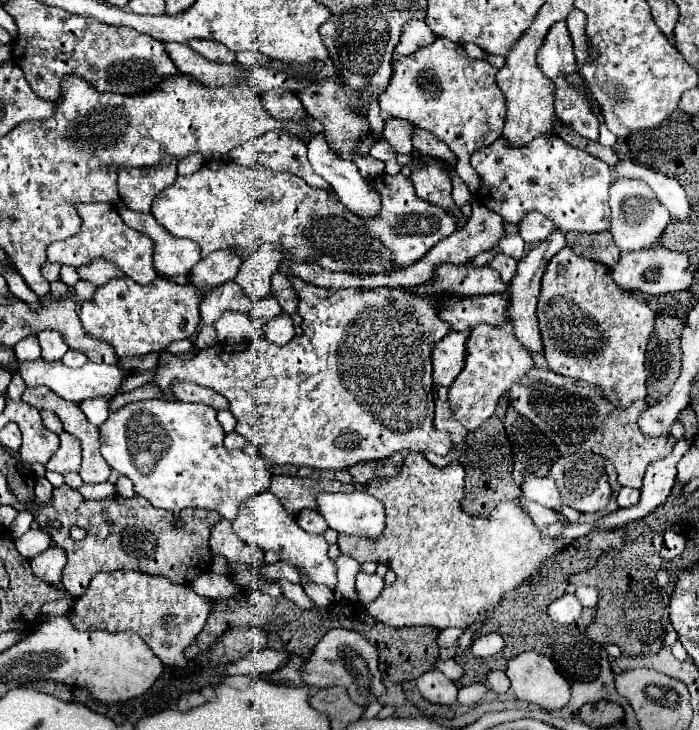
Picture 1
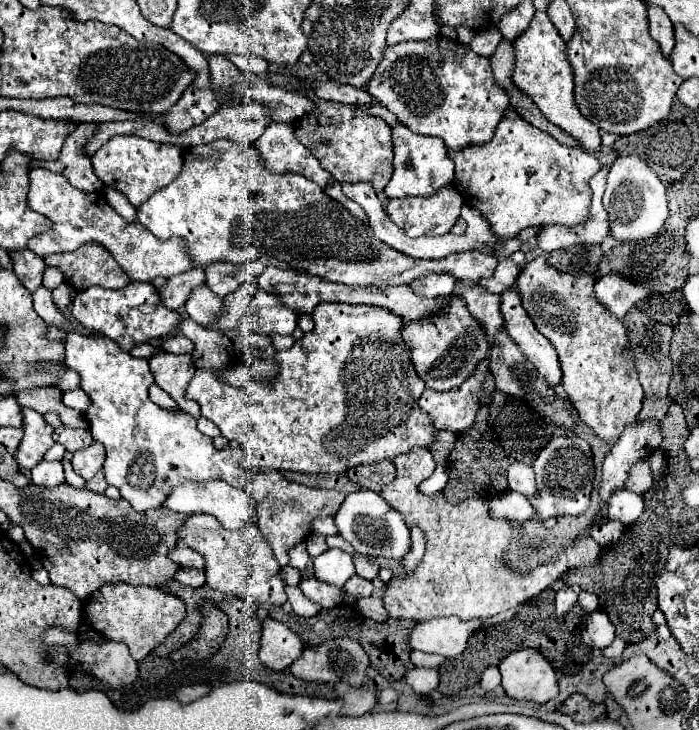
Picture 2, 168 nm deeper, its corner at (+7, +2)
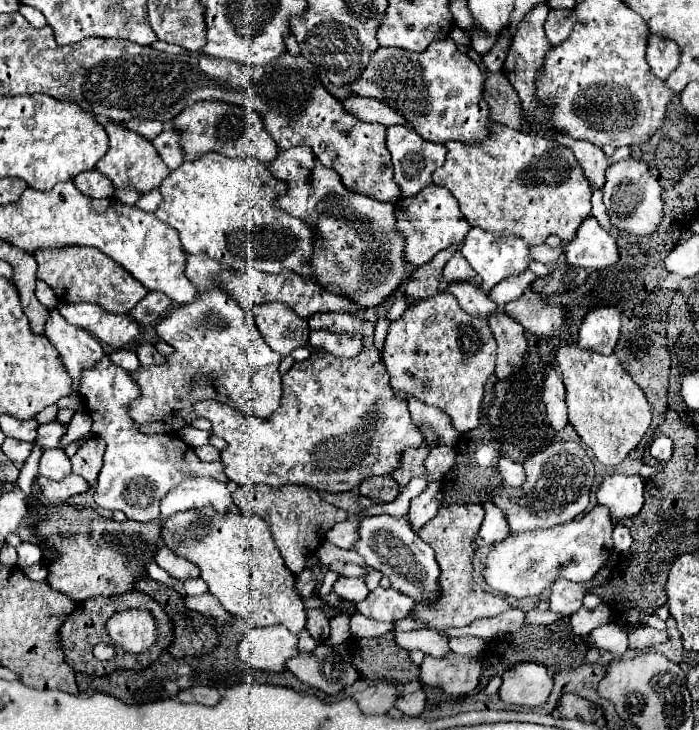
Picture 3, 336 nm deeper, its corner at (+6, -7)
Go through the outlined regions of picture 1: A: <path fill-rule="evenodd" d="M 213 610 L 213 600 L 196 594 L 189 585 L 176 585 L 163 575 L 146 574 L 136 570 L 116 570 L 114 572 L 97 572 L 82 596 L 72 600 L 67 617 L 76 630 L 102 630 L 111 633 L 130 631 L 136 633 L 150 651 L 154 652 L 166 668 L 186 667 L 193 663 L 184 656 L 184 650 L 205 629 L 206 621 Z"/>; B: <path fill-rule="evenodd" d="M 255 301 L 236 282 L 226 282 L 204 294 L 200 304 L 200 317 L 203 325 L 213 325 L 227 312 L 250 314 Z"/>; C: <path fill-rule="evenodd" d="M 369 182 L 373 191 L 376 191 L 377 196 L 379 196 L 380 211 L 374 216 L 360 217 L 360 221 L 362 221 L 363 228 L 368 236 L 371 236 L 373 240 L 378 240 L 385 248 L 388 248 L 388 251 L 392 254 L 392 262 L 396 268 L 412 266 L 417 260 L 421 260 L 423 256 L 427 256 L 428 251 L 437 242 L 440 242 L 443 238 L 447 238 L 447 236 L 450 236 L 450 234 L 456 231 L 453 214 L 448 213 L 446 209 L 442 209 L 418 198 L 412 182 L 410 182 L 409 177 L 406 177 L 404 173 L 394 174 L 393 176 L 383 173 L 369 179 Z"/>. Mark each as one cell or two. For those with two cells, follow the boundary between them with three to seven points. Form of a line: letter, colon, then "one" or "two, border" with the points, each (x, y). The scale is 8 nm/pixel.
A: one
B: one
C: one

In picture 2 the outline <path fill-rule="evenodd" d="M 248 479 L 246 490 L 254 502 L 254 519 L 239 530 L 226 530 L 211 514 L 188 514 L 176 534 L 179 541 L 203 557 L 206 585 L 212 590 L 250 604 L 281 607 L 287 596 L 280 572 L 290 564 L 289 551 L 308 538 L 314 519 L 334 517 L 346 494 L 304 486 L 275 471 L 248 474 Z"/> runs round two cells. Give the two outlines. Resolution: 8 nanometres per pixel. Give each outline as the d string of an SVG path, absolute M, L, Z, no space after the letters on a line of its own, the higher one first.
M275 471L248 474L248 479L246 490L249 490L250 498L254 502L254 514L259 530L282 567L290 564L289 551L311 534L311 524L314 519L334 517L346 497L346 494L334 489L313 488L289 481Z
M188 514L176 534L179 541L203 557L206 585L212 590L268 607L281 607L287 601L286 583L280 574L282 566L273 555L255 518L239 530L226 530L211 514Z

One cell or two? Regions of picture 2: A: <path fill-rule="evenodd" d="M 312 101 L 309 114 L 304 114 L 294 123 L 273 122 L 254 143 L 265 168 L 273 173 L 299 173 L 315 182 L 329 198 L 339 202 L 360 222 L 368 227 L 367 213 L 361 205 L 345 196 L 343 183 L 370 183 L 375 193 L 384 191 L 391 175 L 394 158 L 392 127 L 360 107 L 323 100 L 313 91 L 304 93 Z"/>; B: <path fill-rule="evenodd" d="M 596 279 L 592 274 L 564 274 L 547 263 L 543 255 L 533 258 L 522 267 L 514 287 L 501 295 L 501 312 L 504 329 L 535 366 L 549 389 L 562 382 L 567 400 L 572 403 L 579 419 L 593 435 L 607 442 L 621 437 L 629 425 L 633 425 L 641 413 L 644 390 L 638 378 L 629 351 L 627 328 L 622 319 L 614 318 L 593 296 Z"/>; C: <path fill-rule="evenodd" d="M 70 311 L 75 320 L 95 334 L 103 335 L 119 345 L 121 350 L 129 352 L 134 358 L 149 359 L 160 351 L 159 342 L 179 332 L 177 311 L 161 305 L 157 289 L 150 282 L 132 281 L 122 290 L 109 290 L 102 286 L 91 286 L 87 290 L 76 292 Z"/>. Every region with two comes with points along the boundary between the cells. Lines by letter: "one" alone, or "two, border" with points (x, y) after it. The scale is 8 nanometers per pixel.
A: two, border (292, 123), (294, 135), (341, 184)
B: two, border (515, 286), (520, 305), (527, 317), (554, 347), (561, 368), (562, 381)
C: two, border (156, 343), (154, 341), (139, 343), (134, 345), (129, 351)

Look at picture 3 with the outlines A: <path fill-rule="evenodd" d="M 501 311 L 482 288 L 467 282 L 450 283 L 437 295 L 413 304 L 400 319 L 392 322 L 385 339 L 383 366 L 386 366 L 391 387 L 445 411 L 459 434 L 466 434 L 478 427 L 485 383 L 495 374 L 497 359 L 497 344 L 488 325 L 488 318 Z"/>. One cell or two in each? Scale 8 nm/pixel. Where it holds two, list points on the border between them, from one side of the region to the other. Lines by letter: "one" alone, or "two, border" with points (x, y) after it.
A: two, border (446, 289), (454, 297), (458, 305), (467, 313), (487, 318)

